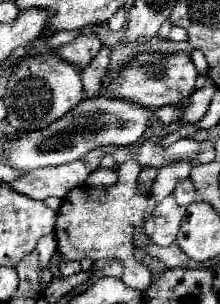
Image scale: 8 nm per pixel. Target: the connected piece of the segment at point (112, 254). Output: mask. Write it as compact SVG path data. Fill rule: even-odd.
M130 159L120 165L120 179L112 187L76 187L66 195L62 207L58 209L56 219L56 267L64 261L72 259L118 259L128 263L134 257L134 229L144 223L144 209L146 209L146 195L140 195L136 187L136 179L140 175L140 163Z

